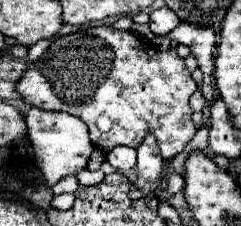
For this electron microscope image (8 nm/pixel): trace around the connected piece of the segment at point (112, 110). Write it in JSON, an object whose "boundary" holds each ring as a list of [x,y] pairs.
{"boundary":[[[91,27],[53,39],[49,51],[35,65],[27,67],[17,83],[17,91],[25,101],[39,109],[55,109],[77,115],[89,127],[91,143],[101,151],[109,151],[117,145],[137,147],[145,133],[151,131],[157,137],[161,155],[165,159],[173,159],[197,131],[189,109],[189,97],[197,91],[197,85],[191,71],[185,67],[185,59],[173,49],[159,51],[151,41],[137,37],[131,31]]]}

